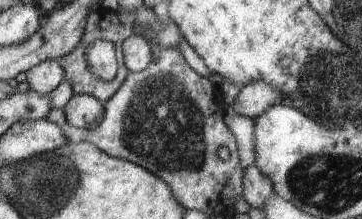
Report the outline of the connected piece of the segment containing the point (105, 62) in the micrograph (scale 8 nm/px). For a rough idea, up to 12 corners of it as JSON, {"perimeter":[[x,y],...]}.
{"perimeter":[[94,40],[85,55],[90,72],[108,82],[121,60],[113,42]]}

